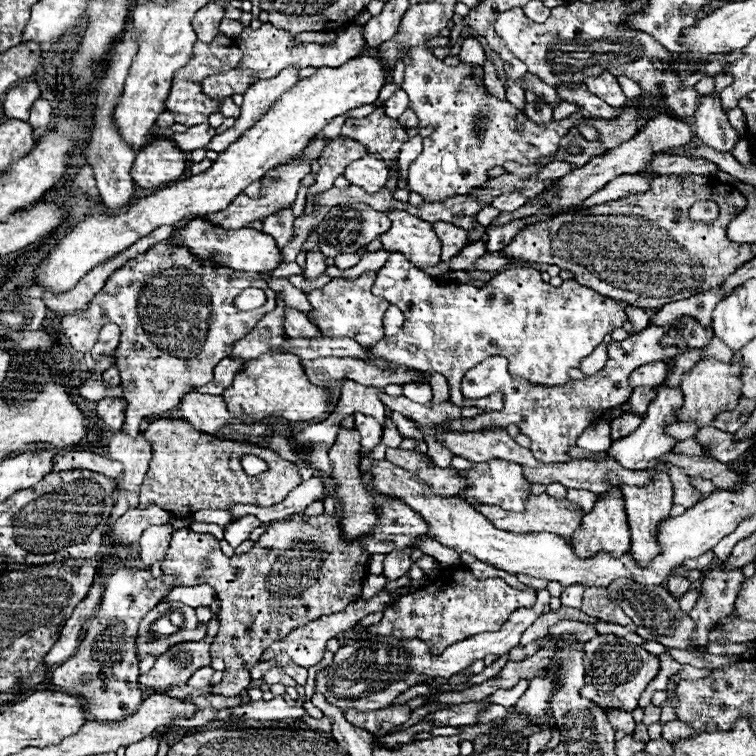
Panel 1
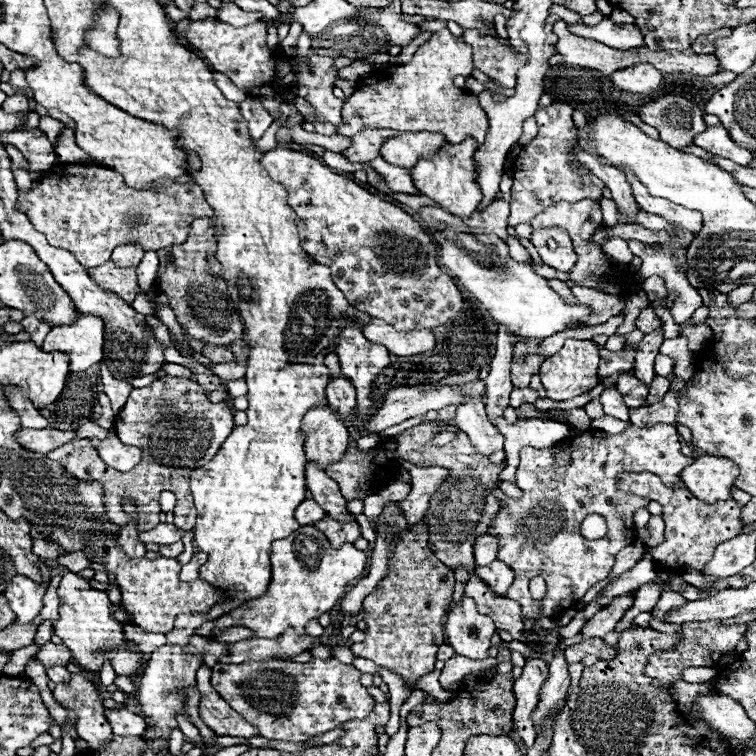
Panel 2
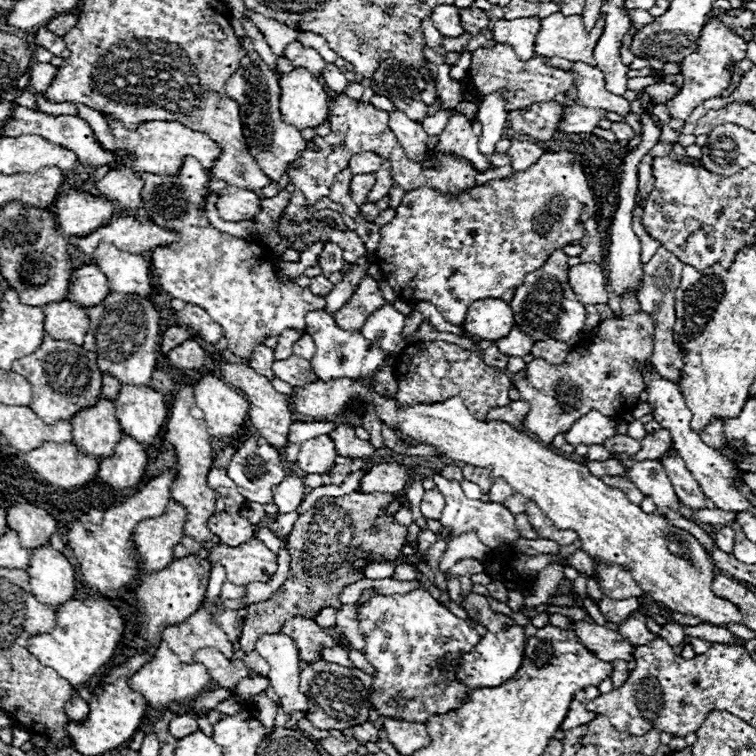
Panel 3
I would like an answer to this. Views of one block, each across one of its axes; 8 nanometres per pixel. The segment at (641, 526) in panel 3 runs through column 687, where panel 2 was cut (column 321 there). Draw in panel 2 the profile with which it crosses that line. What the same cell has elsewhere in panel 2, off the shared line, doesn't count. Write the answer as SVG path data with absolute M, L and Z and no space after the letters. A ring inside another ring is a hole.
M300 526L288 538L272 544L272 582L268 592L250 602L250 608L248 604L242 604L218 618L214 632L222 632L230 626L246 626L254 630L258 638L278 638L292 626L296 634L302 634L308 620L330 612L344 598L346 588L362 576L366 560L366 554L354 548L354 544L332 548L328 538L324 538L316 526Z

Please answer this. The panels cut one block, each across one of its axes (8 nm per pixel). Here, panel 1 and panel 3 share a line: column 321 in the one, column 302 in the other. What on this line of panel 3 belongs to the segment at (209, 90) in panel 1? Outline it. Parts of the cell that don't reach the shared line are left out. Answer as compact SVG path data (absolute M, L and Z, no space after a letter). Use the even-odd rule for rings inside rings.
M292 42L286 48L286 58L292 62L292 66L306 68L314 76L320 76L324 72L324 68L326 68L326 62L322 60L322 56L314 48L306 48L300 42Z

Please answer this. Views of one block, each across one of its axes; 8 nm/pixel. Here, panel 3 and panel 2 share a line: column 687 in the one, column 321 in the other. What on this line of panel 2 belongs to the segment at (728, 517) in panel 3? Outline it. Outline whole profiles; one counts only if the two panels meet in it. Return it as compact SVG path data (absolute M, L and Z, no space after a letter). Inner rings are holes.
M304 500L298 508L296 508L296 520L300 526L306 526L306 524L314 524L318 522L320 518L324 518L324 510L318 502L314 500Z

